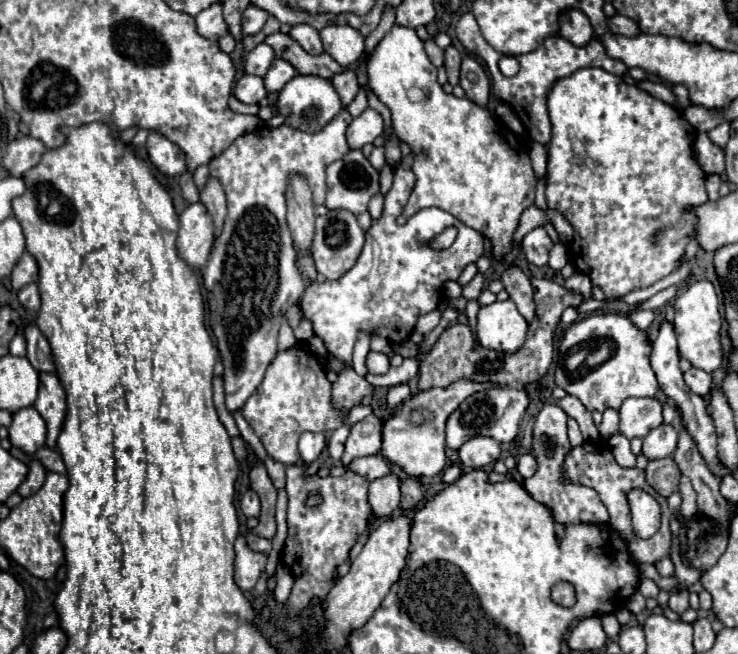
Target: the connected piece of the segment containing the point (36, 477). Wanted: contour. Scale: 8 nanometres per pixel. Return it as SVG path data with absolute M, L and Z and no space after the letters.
M32 460L32 462L30 462L30 472L28 472L26 480L20 484L18 494L20 494L22 498L34 494L34 492L44 484L44 478L46 478L46 470L44 470L44 466L42 466L38 460Z

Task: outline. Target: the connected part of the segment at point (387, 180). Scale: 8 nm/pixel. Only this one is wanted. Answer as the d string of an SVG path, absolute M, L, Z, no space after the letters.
M384 164L384 168L380 170L380 192L382 194L386 194L388 190L390 190L390 186L392 186L392 176L394 176L394 168L390 166L390 164Z

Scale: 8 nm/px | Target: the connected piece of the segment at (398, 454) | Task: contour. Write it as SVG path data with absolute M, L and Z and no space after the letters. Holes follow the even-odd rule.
M458 380L448 388L430 388L416 392L400 412L390 416L382 426L382 454L408 476L432 478L446 468L446 422L448 416L458 408L470 394L488 388L490 384L474 384L470 380ZM412 414L420 416L418 424L412 424Z

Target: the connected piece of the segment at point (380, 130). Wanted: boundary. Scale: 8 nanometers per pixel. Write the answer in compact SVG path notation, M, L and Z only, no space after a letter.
M366 108L358 118L352 120L352 124L348 126L348 132L346 132L346 140L348 140L348 146L350 148L362 148L364 144L368 142L374 142L374 138L382 136L384 134L384 122L382 122L382 116L372 110L372 108Z

